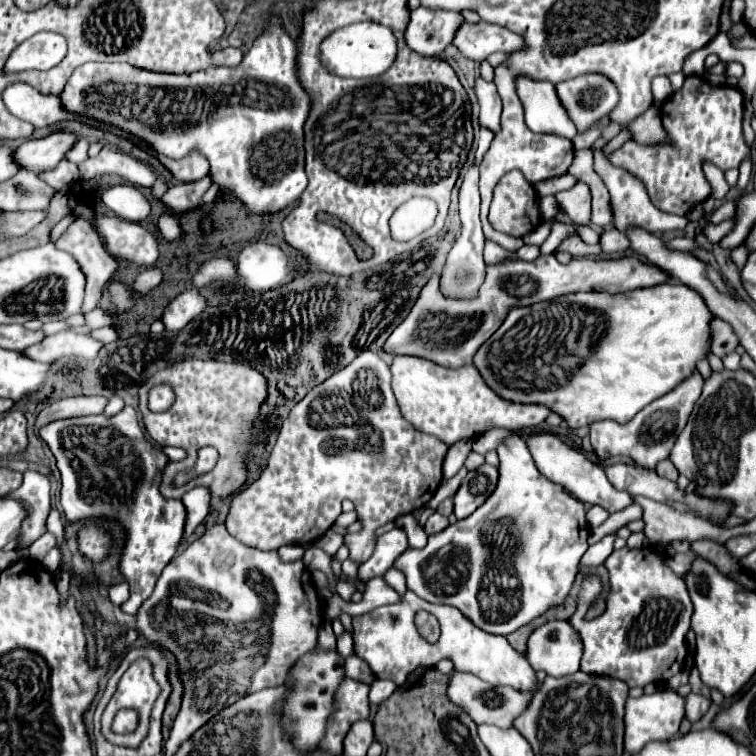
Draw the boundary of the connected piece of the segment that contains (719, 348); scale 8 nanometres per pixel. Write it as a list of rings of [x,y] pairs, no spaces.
[[[719,317],[713,319],[713,323],[711,323],[711,351],[719,359],[723,359],[727,353],[735,351],[737,345],[739,345],[739,341],[737,341],[737,335],[731,329],[731,325],[727,325]]]

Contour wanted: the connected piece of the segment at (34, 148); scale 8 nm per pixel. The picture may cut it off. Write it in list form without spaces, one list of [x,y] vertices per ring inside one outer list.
[[[55,131],[41,139],[27,139],[17,147],[15,161],[33,173],[53,169],[61,159],[65,159],[67,151],[79,141],[79,137],[71,131]]]

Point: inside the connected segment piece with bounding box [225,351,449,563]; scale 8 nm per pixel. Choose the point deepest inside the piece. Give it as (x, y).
(326, 452)

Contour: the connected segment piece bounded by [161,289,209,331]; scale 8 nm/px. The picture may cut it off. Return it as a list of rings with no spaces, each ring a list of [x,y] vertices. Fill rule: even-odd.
[[[191,289],[191,291],[185,291],[185,293],[177,295],[167,305],[161,321],[165,323],[167,331],[179,331],[189,321],[193,321],[195,317],[199,317],[207,307],[209,307],[207,301],[197,293],[197,289]]]

